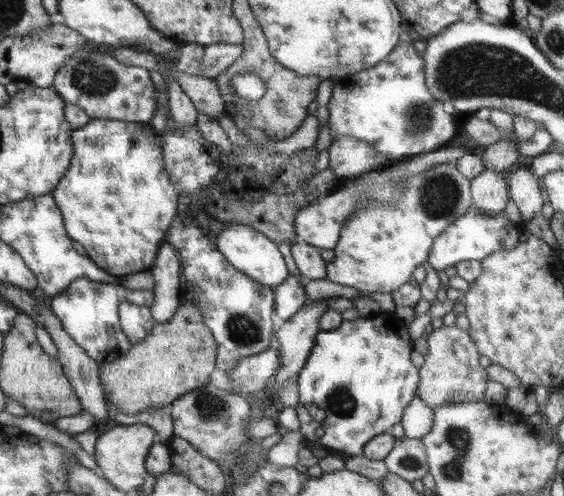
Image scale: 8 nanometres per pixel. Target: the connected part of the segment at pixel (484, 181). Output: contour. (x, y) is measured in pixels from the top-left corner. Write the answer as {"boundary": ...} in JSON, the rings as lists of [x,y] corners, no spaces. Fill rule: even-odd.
{"boundary":[[[487,168],[471,181],[471,194],[472,204],[491,216],[502,212],[510,199],[505,176]]]}

